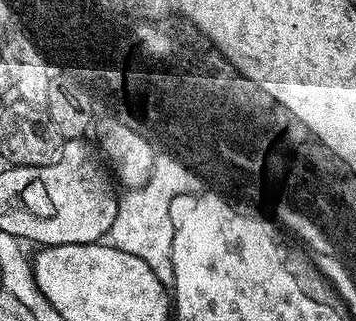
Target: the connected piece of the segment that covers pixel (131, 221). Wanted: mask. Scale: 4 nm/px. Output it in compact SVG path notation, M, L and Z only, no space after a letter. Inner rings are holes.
M160 164L152 171L147 185L139 189L128 189L120 196L117 207L117 219L113 219L113 227L109 234L110 244L125 251L129 255L137 255L137 259L145 259L149 267L168 287L174 286L173 275L173 223L169 215L169 207L179 193L188 192L195 181L196 174L186 165Z

